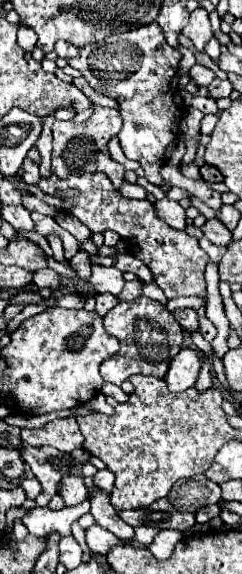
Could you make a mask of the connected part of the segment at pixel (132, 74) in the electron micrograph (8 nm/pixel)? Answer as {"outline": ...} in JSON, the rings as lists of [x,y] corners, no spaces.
{"outline":[[[151,22],[131,32],[113,34],[101,44],[83,46],[79,52],[81,54],[77,58],[69,58],[69,66],[77,68],[91,88],[119,102],[123,130],[117,138],[121,148],[129,160],[137,160],[141,164],[145,178],[151,184],[161,186],[163,178],[159,170],[163,166],[163,154],[165,148],[177,140],[179,120],[183,116],[183,108],[177,108],[173,102],[173,88],[169,88],[169,80],[179,68],[179,50],[167,46],[163,30],[159,30],[157,22]]]}

